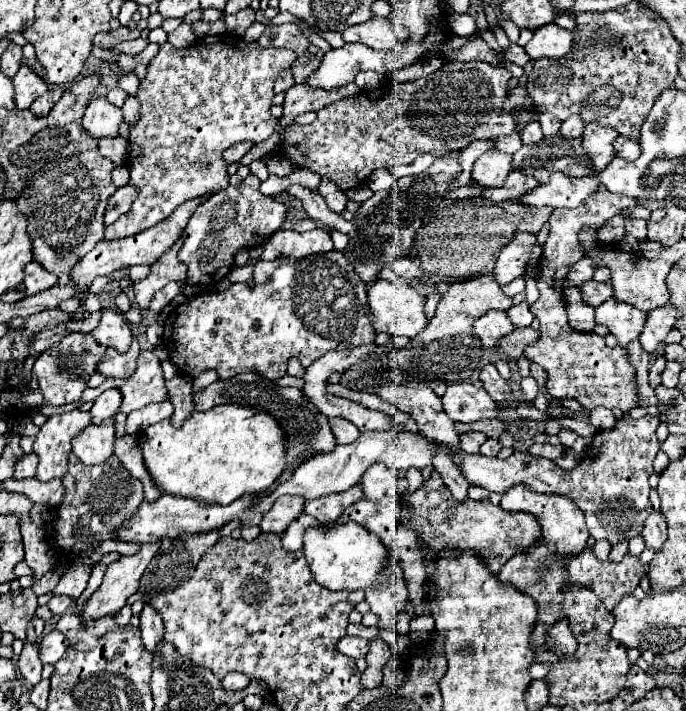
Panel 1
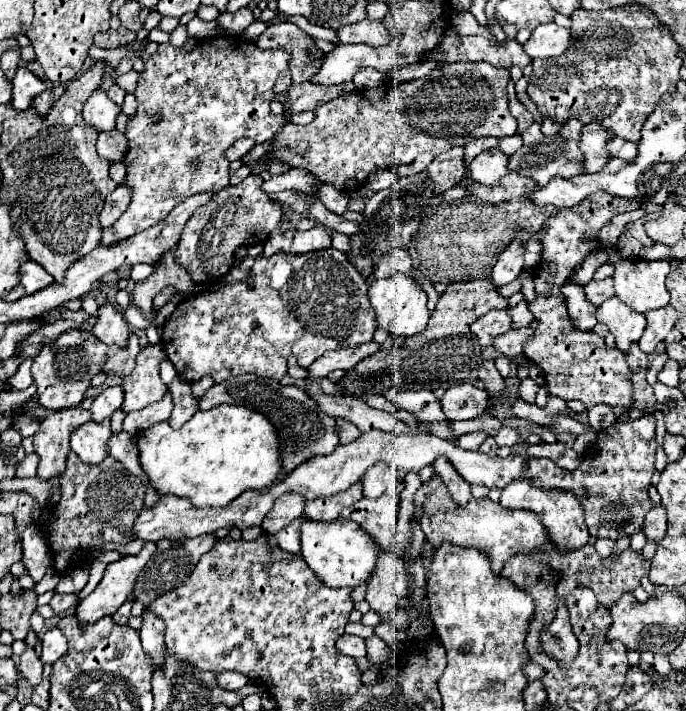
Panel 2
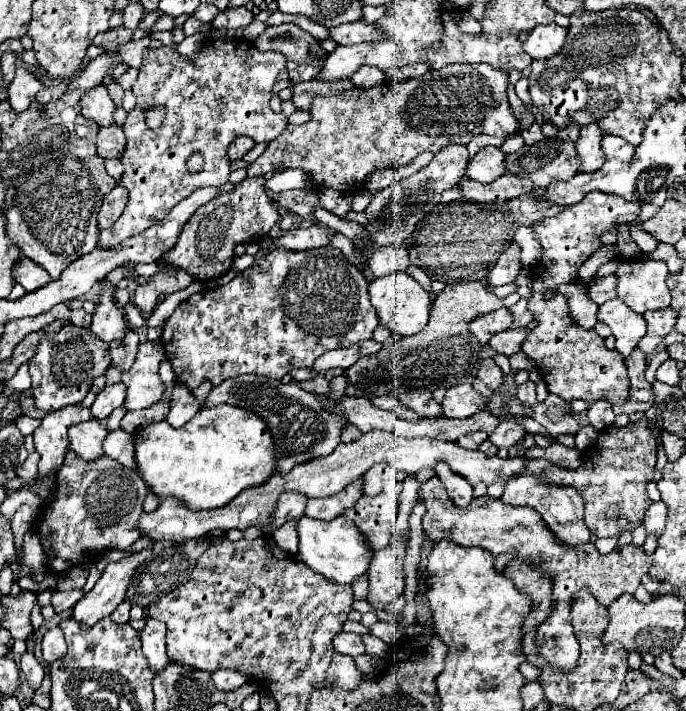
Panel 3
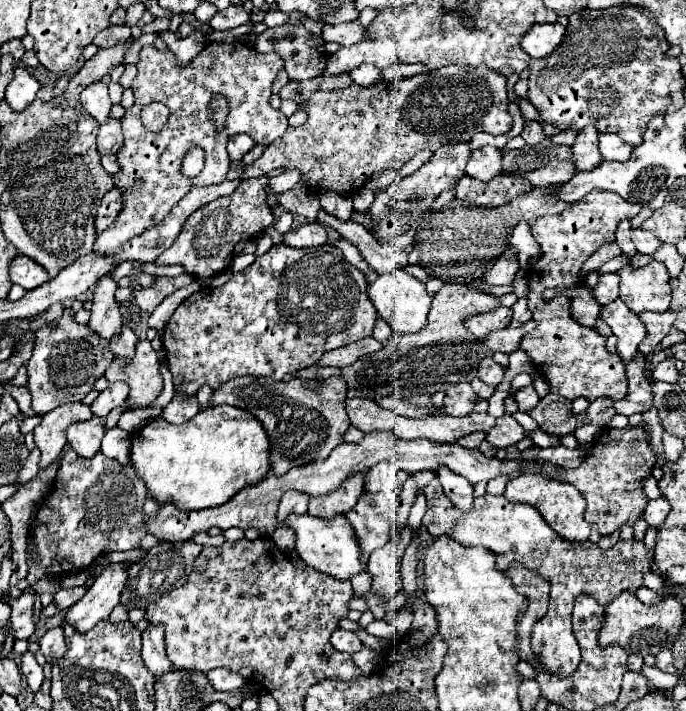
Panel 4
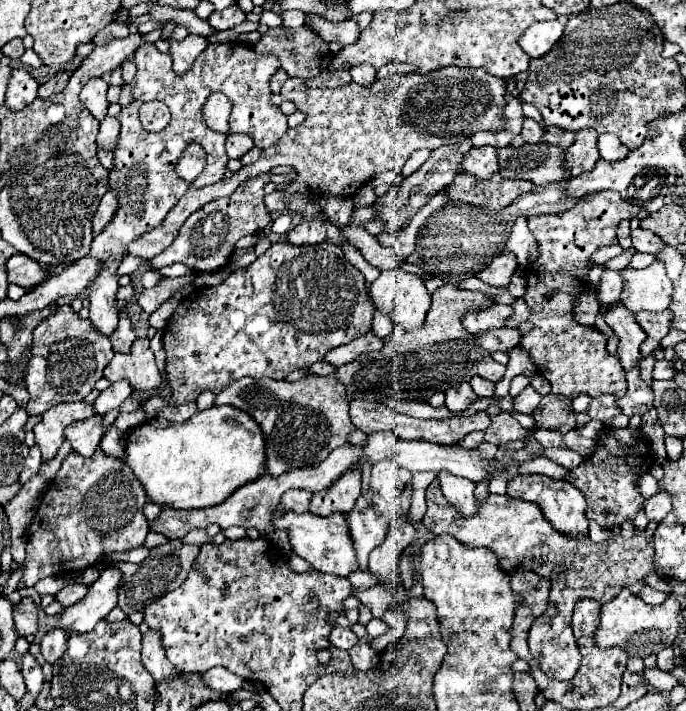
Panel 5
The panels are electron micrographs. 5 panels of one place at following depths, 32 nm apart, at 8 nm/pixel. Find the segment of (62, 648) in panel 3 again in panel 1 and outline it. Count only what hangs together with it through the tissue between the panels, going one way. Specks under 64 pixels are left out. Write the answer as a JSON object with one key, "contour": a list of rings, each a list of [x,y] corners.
{"contour":[[[52,630],[50,634],[42,636],[40,640],[40,660],[44,664],[56,664],[62,654],[66,652],[66,638],[62,632]]]}

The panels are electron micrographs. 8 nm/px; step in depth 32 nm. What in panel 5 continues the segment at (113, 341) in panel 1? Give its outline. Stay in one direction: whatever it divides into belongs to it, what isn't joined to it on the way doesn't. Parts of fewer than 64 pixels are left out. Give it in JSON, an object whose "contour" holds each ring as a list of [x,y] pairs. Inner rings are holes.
{"contour":[[[230,42],[230,44],[208,44],[208,48],[194,60],[186,74],[176,74],[172,70],[172,56],[156,50],[154,44],[142,44],[136,50],[138,72],[132,80],[134,102],[122,108],[118,120],[122,124],[120,142],[114,150],[114,170],[110,172],[110,188],[118,192],[120,208],[112,222],[94,238],[90,256],[106,264],[90,288],[90,322],[104,336],[112,336],[118,324],[116,290],[118,278],[116,270],[126,252],[126,242],[140,238],[152,228],[160,226],[166,214],[176,206],[176,202],[190,190],[190,186],[208,186],[224,178],[228,154],[224,150],[226,134],[214,132],[202,118],[202,106],[212,92],[222,92],[232,102],[232,112],[228,118],[228,134],[246,132],[256,146],[268,148],[288,130],[286,116],[270,102],[270,78],[280,68],[280,60],[272,54],[256,54],[252,48]],[[146,100],[162,100],[170,112],[170,124],[154,134],[146,132],[138,120],[138,108]],[[188,144],[200,144],[206,150],[206,166],[194,182],[186,182],[176,174],[176,162]]]}

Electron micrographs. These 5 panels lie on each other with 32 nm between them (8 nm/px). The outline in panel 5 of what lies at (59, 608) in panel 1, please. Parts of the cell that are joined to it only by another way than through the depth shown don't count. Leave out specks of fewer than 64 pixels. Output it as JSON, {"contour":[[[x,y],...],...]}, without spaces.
{"contour":[[[84,584],[64,586],[64,588],[62,588],[62,592],[58,592],[58,594],[54,596],[54,600],[56,600],[56,602],[60,602],[60,604],[62,604],[62,608],[68,608],[68,606],[72,606],[72,604],[80,602],[80,600],[86,596],[86,592],[88,592],[88,586],[84,586]]]}

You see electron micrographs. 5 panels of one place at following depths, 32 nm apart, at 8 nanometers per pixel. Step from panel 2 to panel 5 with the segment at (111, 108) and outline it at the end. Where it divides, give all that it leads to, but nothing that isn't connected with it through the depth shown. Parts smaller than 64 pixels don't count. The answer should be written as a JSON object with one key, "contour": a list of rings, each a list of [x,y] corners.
{"contour":[[[94,78],[80,92],[80,102],[96,120],[104,120],[108,112],[110,102],[106,100],[106,90],[108,90],[108,82],[104,82],[102,78]]]}

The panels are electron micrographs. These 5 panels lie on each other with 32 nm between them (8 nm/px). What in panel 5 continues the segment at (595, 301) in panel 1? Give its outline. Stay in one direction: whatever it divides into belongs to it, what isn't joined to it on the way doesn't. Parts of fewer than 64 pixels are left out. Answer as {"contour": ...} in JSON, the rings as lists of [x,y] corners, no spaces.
{"contour":[[[606,270],[600,278],[600,286],[596,290],[596,296],[602,304],[612,304],[620,298],[622,288],[624,288],[622,274],[618,270]]]}

